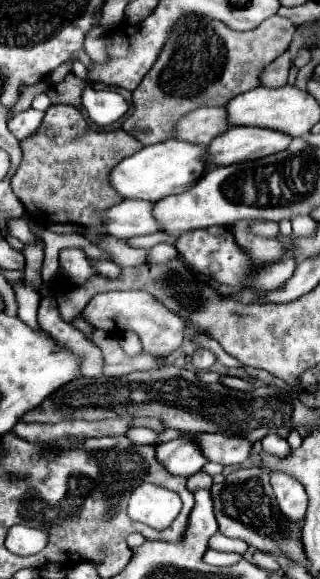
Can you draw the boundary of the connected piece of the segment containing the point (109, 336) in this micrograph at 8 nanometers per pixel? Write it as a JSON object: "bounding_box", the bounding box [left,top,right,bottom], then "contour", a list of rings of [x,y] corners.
{"bounding_box":[92,329,160,377],"contour":[[[95,329],[92,334],[92,341],[102,351],[104,359],[102,373],[106,377],[118,377],[118,375],[126,375],[126,373],[132,373],[132,371],[148,371],[148,369],[160,367],[156,357],[152,357],[148,353],[128,357],[122,351],[122,347],[118,345],[118,339],[112,333]]]}

